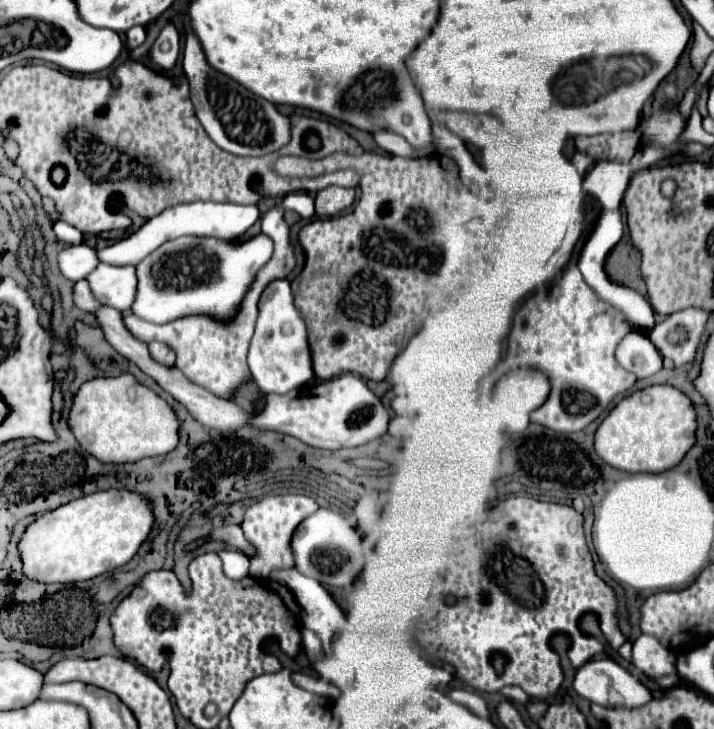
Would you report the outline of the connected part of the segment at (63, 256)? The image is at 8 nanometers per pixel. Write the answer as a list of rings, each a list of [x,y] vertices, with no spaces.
[[[86,244],[68,246],[58,254],[58,268],[72,282],[86,278],[86,274],[90,274],[94,266],[98,266],[96,250]]]

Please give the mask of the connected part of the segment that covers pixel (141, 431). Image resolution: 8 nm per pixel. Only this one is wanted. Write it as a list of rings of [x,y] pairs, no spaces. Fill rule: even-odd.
[[[132,374],[84,382],[74,394],[68,426],[78,444],[104,464],[126,464],[168,454],[178,444],[178,420],[174,412],[150,388],[138,384]]]

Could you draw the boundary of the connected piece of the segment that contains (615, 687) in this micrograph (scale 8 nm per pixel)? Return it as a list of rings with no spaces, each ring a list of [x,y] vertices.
[[[596,658],[596,660],[590,660],[588,664],[584,664],[576,672],[572,688],[576,690],[578,696],[582,696],[594,704],[608,706],[608,708],[638,708],[652,700],[652,692],[636,676],[632,676],[626,668],[622,668],[618,662],[614,662],[610,658]]]

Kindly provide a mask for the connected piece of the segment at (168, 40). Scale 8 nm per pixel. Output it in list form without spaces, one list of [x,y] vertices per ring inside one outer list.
[[[166,24],[148,52],[150,62],[170,72],[176,66],[178,54],[180,54],[180,34],[176,32],[174,24]]]

